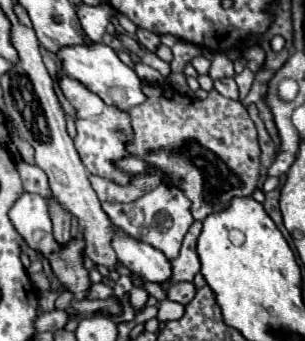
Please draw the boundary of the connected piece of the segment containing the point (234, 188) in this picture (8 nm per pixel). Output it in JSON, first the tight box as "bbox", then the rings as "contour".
{"bbox":[89,85,259,221],"contour":[[[141,85],[141,91],[145,93],[145,103],[135,105],[127,109],[131,117],[131,139],[125,143],[125,151],[131,157],[137,157],[151,165],[155,171],[145,169],[143,173],[133,175],[125,185],[119,185],[111,179],[99,177],[99,175],[89,175],[91,187],[95,189],[97,197],[101,201],[111,201],[111,203],[133,203],[151,189],[159,187],[161,183],[169,183],[173,187],[179,187],[185,197],[191,201],[191,215],[197,221],[203,221],[211,211],[221,211],[227,207],[227,203],[233,197],[247,197],[253,193],[259,181],[259,143],[257,143],[257,131],[253,121],[249,119],[245,107],[239,101],[227,99],[219,95],[215,89],[207,95],[203,101],[191,101],[191,97],[185,95],[173,95],[167,97],[165,91],[157,85]]]}

